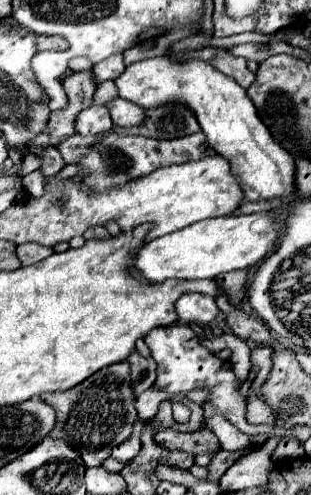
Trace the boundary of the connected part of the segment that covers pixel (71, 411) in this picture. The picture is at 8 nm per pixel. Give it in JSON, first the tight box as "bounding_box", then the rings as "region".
{"bounding_box":[41,361,137,467],"region":[[[127,361],[103,367],[103,371],[97,371],[91,375],[91,379],[85,379],[71,391],[47,393],[41,395],[41,399],[57,413],[57,423],[51,437],[63,439],[69,447],[75,447],[75,451],[81,453],[85,467],[101,465],[111,455],[111,449],[131,435],[131,427],[137,421]]]}

